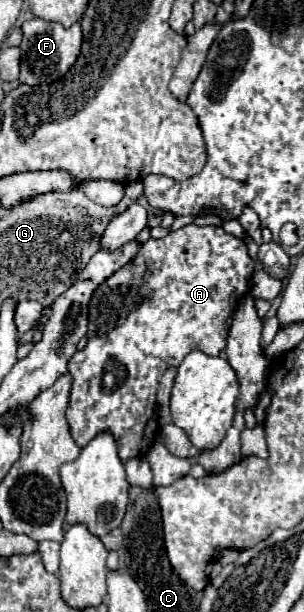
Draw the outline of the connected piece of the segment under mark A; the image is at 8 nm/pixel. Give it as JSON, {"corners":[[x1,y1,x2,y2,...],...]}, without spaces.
{"corners":[[188,224,160,240,150,238,144,242,128,264,94,290,88,306,88,344,68,362,72,390,66,418,80,448,96,434,108,430,116,440,122,462,146,454,152,438,156,438,156,388,160,376,170,366,178,366,192,350,208,356,222,354,228,336,226,318,234,312,234,300,238,304,238,296,250,290,254,268,256,262,250,258,242,238,224,232,220,226]]}

